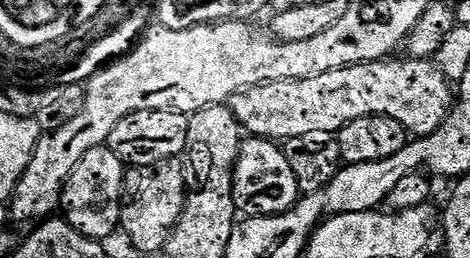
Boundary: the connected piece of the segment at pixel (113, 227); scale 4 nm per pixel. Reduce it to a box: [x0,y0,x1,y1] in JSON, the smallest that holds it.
[61,147,126,242]

